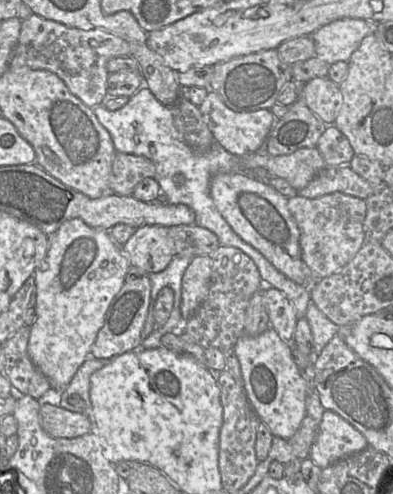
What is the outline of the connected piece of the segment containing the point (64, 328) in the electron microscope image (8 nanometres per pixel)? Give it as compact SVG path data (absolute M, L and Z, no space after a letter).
M78 218L65 221L49 237L46 256L33 274L35 321L29 328L28 355L34 366L48 379L50 389L64 391L77 370L90 357L91 347L104 325L105 315L131 267L121 247L113 241L109 231L92 228Z

